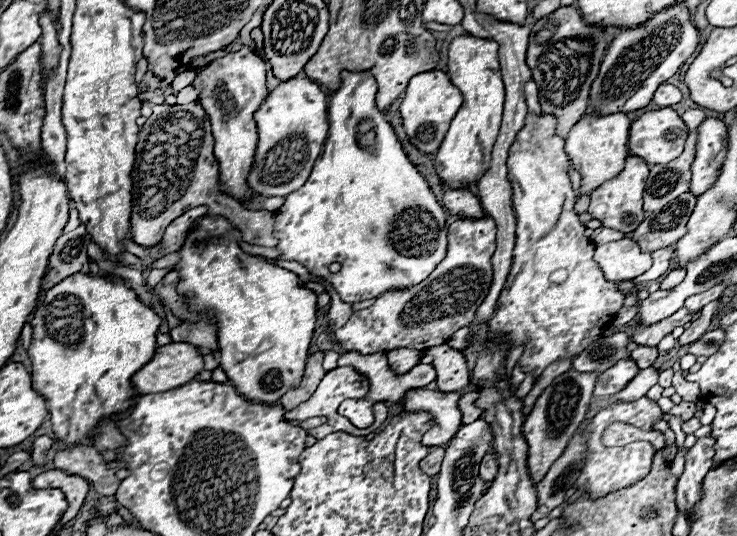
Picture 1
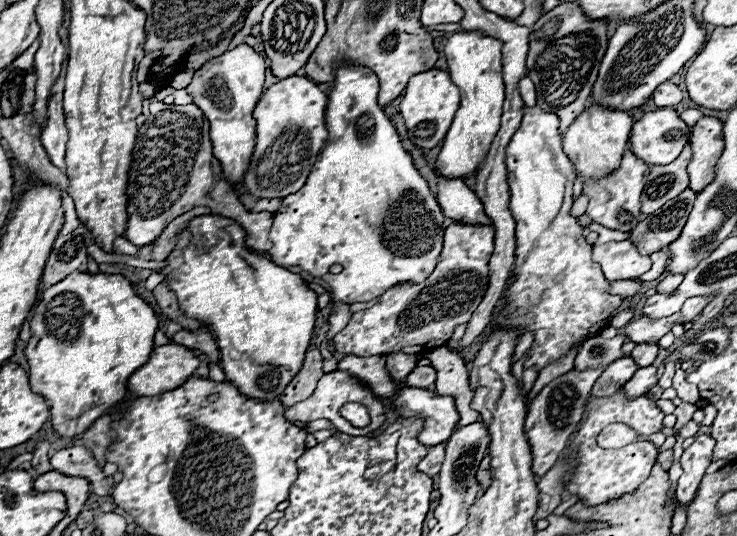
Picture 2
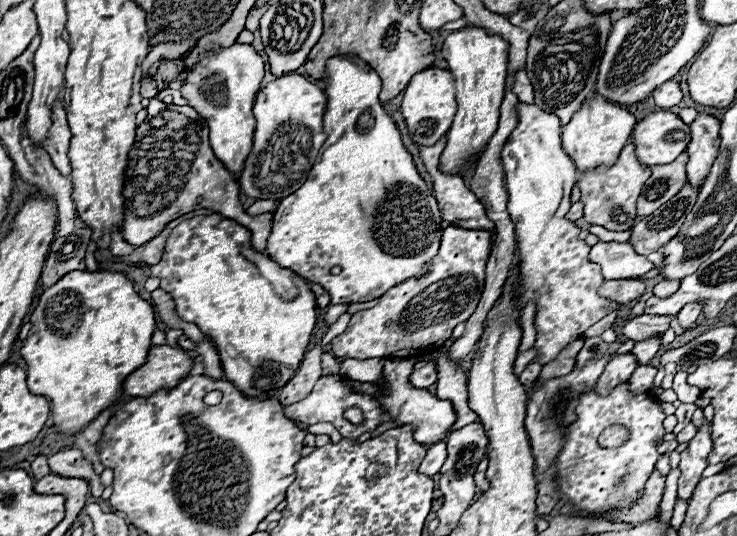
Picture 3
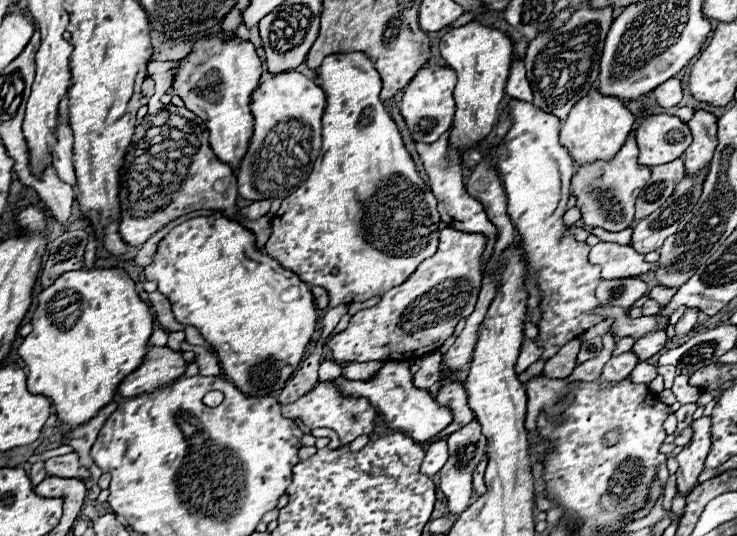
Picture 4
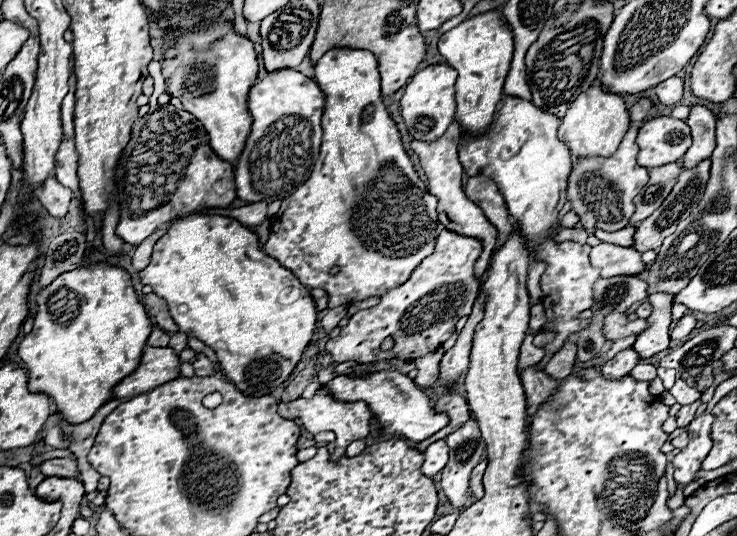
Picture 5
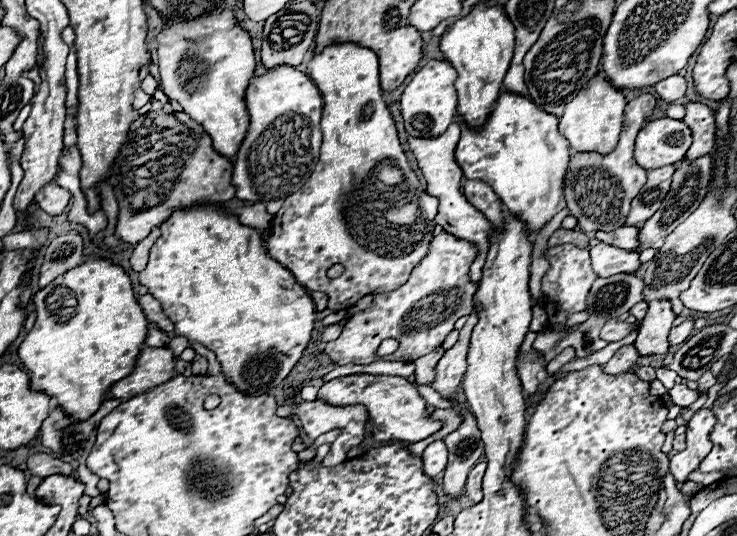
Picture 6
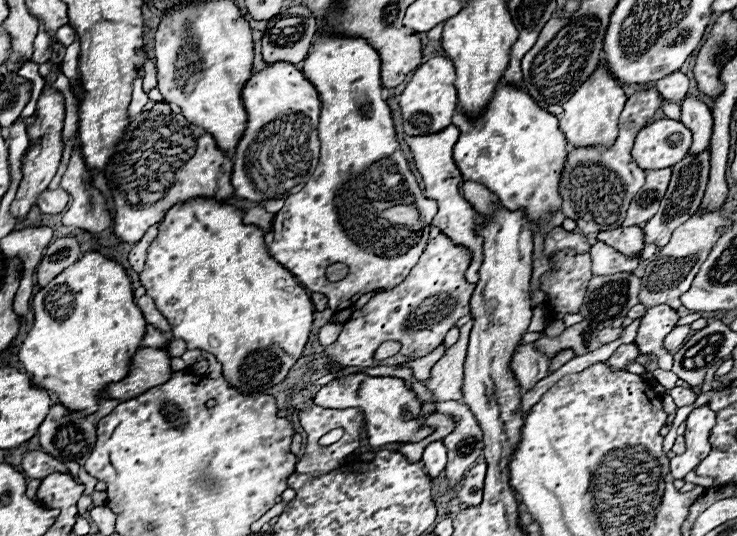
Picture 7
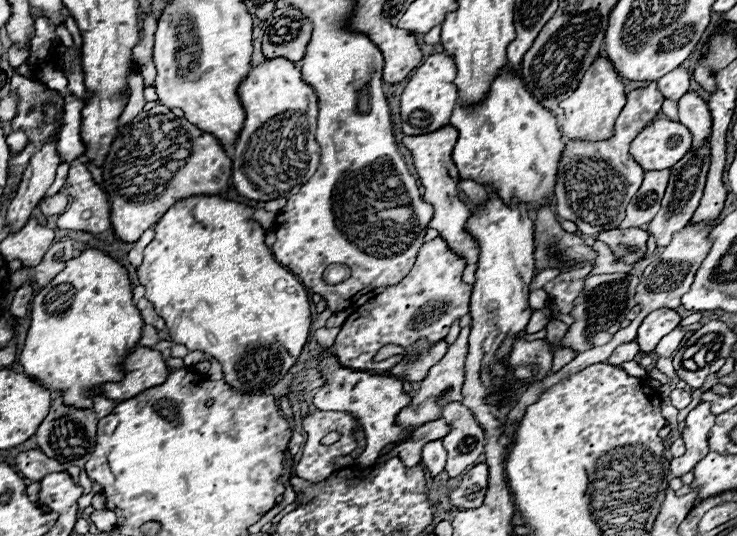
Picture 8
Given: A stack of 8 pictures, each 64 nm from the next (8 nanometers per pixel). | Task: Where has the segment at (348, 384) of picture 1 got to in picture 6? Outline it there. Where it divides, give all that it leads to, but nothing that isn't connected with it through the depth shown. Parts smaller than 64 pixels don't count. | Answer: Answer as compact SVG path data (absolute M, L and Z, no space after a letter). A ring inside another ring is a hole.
M314 400L314 402L300 402L300 404L290 404L290 406L278 408L278 416L282 416L282 418L290 418L294 414L300 418L300 424L302 424L302 428L308 434L310 440L316 440L320 434L336 430L336 428L342 430L342 434L330 446L330 452L324 456L322 466L330 468L330 466L336 466L338 462L344 462L348 450L358 446L364 440L364 426L366 426L366 420L368 420L368 412L360 404L356 404L356 406L330 406L330 404L324 404L320 400Z

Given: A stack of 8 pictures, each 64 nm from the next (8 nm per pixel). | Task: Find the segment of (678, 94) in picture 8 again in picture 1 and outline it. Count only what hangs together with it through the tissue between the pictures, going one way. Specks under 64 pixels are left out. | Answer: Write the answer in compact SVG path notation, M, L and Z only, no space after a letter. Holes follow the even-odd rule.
M662 84L662 86L658 86L658 90L656 90L656 94L654 94L654 102L656 102L660 108L678 104L680 100L682 100L682 92L680 92L676 86L672 86L672 84Z

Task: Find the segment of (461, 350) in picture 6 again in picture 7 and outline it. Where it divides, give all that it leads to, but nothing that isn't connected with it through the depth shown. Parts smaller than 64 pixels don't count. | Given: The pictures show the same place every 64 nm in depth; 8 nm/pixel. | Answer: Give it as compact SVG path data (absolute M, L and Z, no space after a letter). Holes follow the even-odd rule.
M472 320L460 328L458 342L446 350L446 354L432 368L430 378L424 382L432 392L434 402L444 400L460 400L462 398L462 378L464 378L464 358L468 348L468 334L472 328Z

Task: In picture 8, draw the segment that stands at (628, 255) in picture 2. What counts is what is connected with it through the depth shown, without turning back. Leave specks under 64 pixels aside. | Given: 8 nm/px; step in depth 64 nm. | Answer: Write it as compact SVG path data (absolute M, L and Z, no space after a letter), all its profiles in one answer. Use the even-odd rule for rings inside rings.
M594 242L592 248L598 252L596 266L594 266L592 274L627 274L632 270L632 264L624 264L622 260L616 260L616 256L612 254L612 250L610 250L606 244L602 244L602 242Z

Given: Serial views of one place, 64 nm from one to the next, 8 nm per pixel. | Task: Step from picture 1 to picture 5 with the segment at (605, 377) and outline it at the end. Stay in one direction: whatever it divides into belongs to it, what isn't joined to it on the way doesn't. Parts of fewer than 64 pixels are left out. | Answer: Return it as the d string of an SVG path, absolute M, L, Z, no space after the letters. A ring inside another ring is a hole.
M626 348L622 352L618 352L612 360L608 360L604 366L602 366L602 374L604 376L610 376L610 378L622 378L622 376L628 376L630 370L638 364L640 356L632 350L632 348Z

